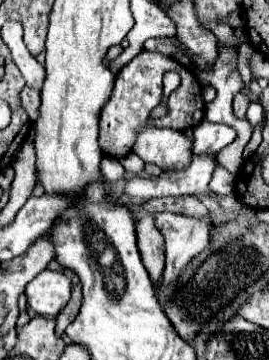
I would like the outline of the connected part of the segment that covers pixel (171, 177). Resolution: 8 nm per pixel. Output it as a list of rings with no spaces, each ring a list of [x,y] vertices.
[[[192,153],[186,169],[162,171],[158,177],[134,175],[126,181],[124,193],[140,201],[150,201],[158,197],[180,197],[180,195],[210,195],[208,181],[218,167],[214,155]]]

